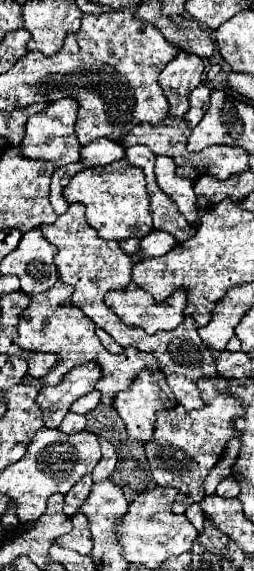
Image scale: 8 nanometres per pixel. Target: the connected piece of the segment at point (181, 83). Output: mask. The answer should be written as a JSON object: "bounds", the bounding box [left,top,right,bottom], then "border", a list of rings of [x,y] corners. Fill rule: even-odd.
{"bounds":[159,50,203,116],"border":[[[181,50],[159,74],[159,84],[169,100],[171,116],[185,116],[189,110],[189,94],[201,84],[203,60]]]}

